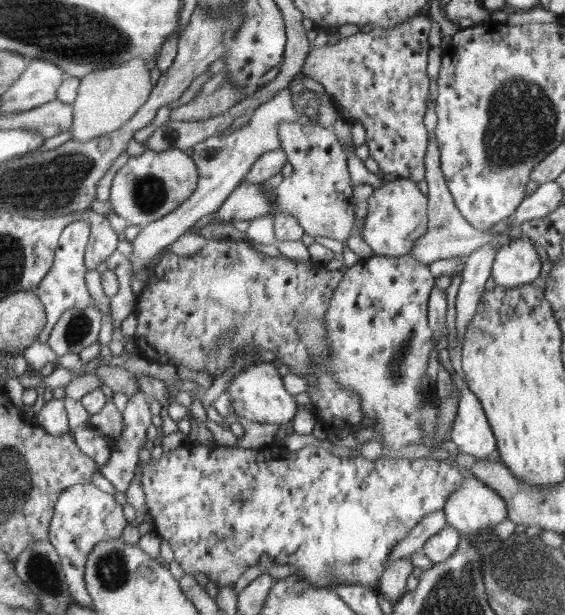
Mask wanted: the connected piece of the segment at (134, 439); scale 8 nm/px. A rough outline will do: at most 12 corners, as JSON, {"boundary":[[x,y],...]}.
{"boundary":[[129,396],[122,435],[98,471],[125,493],[152,423],[150,399]]}

